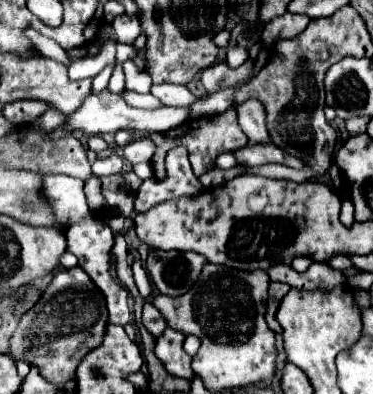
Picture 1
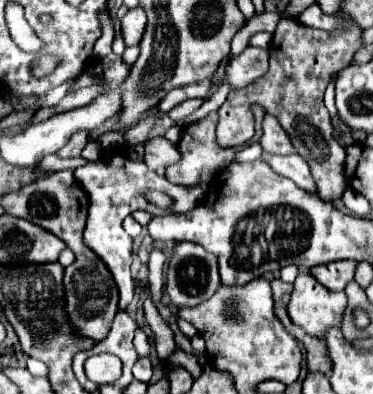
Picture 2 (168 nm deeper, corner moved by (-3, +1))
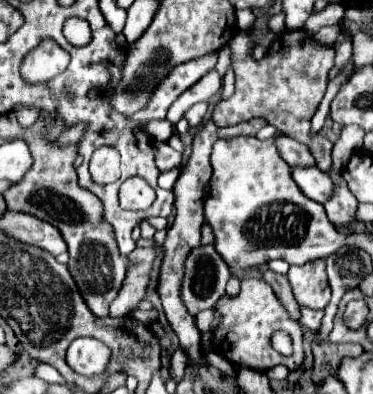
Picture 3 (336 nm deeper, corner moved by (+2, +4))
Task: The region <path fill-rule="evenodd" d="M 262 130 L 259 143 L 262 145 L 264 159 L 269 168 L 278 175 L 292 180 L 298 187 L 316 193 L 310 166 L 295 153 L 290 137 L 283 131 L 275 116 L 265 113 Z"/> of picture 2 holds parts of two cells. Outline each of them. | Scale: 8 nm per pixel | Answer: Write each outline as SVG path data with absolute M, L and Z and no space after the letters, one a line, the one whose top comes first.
M265 113L262 130L263 133L259 143L262 145L264 154L290 155L295 153L290 137L283 131L275 116Z
M265 153L264 159L269 168L272 168L278 175L292 180L298 187L306 191L316 193L311 168L299 154L275 155Z

